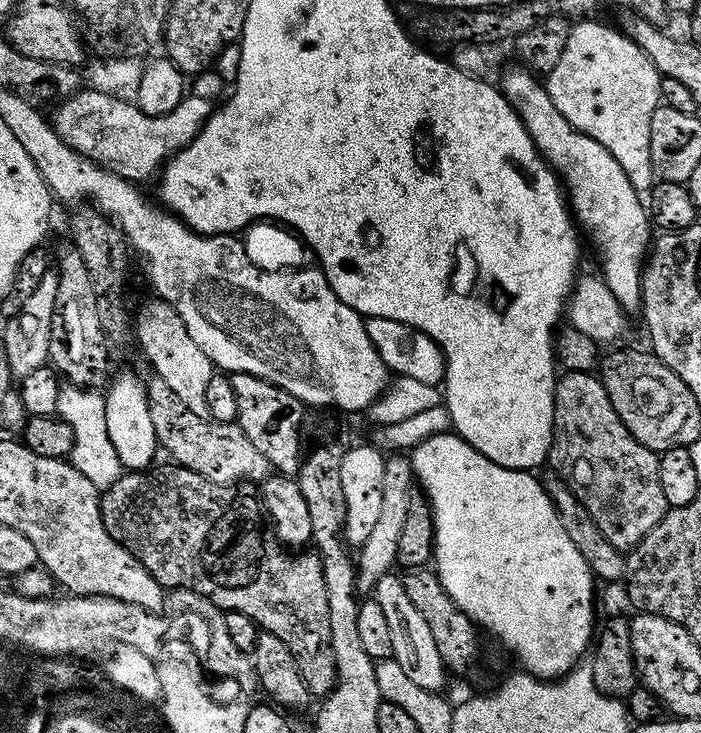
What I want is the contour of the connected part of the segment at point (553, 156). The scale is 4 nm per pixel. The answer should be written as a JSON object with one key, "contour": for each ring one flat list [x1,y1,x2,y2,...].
{"contour":[[515,67,504,76,504,84,502,83,504,97,508,99,509,106,516,111,517,118,530,134,534,146,543,156,548,167,556,173,563,191,566,193,566,203,570,209,570,215,578,225,579,231,583,235,585,232,589,242,600,251,601,270,599,269,599,271,602,273,606,286,610,286,614,298,618,298,618,302,625,310,639,309,640,274,646,260,646,253,650,248,650,236,648,240,650,217,641,193,636,191,630,178,626,178,626,170,622,170,618,158,614,158,614,154,610,154,610,150,606,150,606,146,602,146,602,142,594,142,594,138,582,134,573,124,566,122,566,118,558,110,558,106,554,106,547,87,541,81,539,84,536,81,539,79,527,68]]}

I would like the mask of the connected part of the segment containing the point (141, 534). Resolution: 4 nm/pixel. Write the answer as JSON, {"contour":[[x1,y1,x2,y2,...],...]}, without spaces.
{"contour":[[175,462,163,463,157,463,155,466,149,467,147,471,125,471,112,485,99,493,100,517,110,538,114,538,114,542,122,545,160,583,161,588,165,590,180,587,189,588,190,591,205,596,214,607,220,608,219,610,246,614,246,618,254,621,257,629,282,638,282,642,286,642,286,646,290,646,290,654,294,654,294,662,298,662,298,670,304,681,308,683,309,693,316,698,327,696,336,684,336,663,334,662,332,631,330,630,330,602,326,602,326,578,322,578,322,562,319,554,315,550,300,550,293,554,285,545,281,544,275,532,272,531,271,523,259,495,253,489,252,492,248,489,251,487,237,486,236,484,215,484,202,478,202,474,189,468,181,468]]}

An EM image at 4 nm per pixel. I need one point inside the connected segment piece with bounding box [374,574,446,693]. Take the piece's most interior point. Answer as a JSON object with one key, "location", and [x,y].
{"location":[414,650]}

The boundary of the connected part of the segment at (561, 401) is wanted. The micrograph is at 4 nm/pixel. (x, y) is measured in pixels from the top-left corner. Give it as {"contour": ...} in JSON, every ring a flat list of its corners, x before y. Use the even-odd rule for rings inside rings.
{"contour":[[564,372,557,379,556,389,552,391,552,445,548,447,547,463,552,464,551,471,563,478,566,486,578,498,578,502,582,502,582,506,586,506,590,518,594,518,594,522,598,526,598,530,602,530,602,534,606,534,609,538,617,538,616,536,639,538,648,533,661,520,669,507,666,502,666,494,662,494,662,482,658,479,659,461,660,458,657,453,650,451,646,446,642,446,642,442,638,442,638,438,634,438,634,434,630,434,630,430,626,430,622,418,618,418,614,406,610,406,610,398,602,386,599,375,590,372]]}

